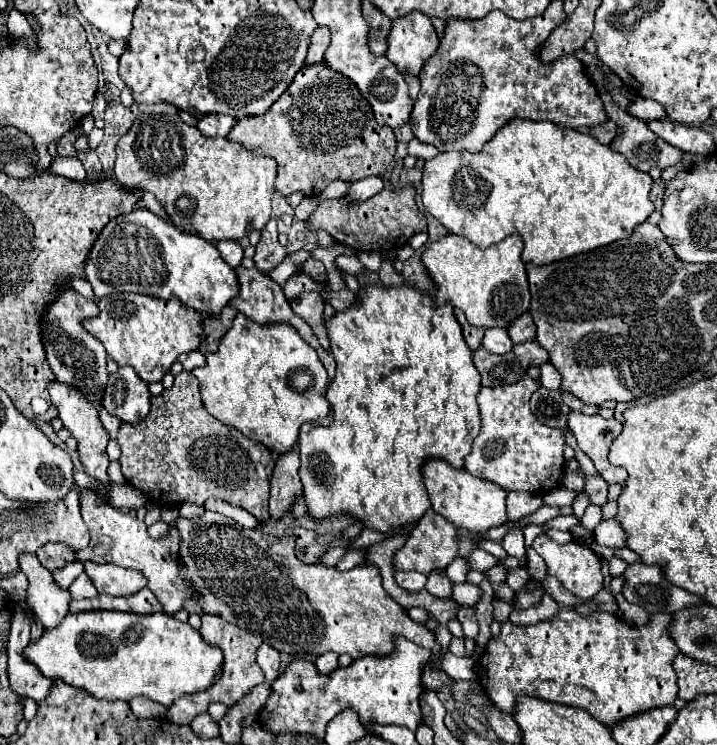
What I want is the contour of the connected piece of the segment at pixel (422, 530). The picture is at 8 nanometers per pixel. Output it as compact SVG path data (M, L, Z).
M428 509L414 531L410 533L408 543L396 551L394 555L394 569L416 569L420 573L430 573L433 569L445 569L458 554L459 534L452 523L448 523L444 517L434 513L434 509Z

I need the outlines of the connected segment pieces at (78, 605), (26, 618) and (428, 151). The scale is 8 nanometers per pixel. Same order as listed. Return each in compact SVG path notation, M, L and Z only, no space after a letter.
M142 589L130 597L110 597L110 595L98 595L94 599L80 599L70 601L70 613L80 611L96 611L96 609L118 609L128 613L154 613L162 611L156 597L150 593L150 589Z
M25 600L9 601L8 605L14 611L12 618L12 633L8 641L8 679L12 685L12 691L20 693L22 697L44 701L48 697L54 681L50 677L44 677L36 665L32 665L24 656L24 649L30 641L30 618L32 612L27 607Z
M415 137L408 143L407 152L411 156L426 159L426 161L428 161L428 159L434 159L434 157L440 153L434 145L422 143L422 141L418 141Z

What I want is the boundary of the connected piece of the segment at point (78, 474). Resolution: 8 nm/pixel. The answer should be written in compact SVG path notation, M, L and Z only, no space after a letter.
M75 469L73 473L73 477L74 477L75 483L82 489L95 488L99 485L99 482L97 480L88 476L83 471L79 471Z

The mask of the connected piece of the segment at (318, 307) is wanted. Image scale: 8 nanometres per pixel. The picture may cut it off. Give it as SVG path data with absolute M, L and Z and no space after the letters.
M318 291L300 293L298 297L290 299L290 309L312 327L312 331L318 337L320 345L326 351L330 351L330 341L328 341L326 329L322 325L322 319L324 319L324 299L322 299L322 295Z

